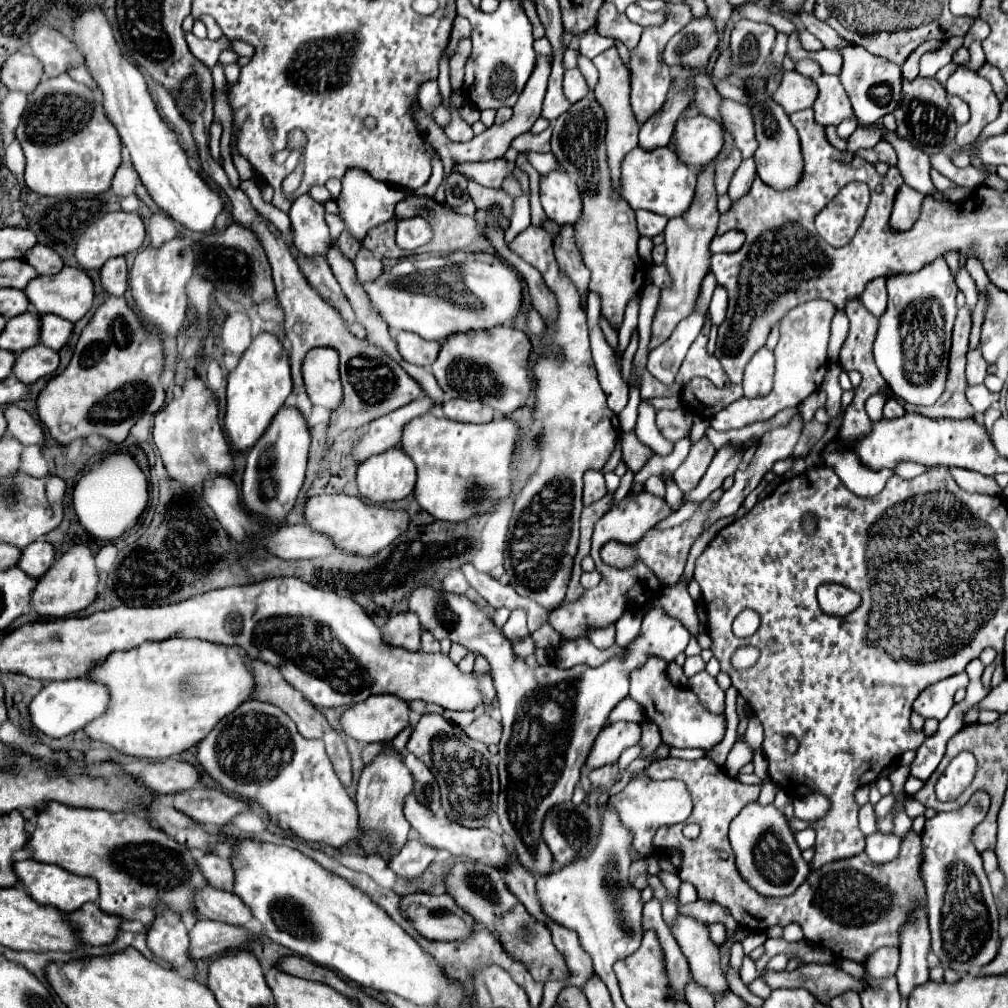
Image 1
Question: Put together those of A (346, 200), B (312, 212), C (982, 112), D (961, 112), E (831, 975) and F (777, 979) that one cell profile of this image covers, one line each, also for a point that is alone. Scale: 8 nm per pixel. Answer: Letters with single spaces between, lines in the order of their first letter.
A
B
C
D
E F

